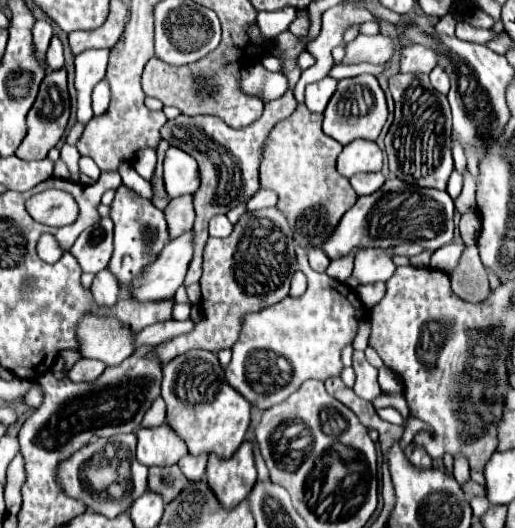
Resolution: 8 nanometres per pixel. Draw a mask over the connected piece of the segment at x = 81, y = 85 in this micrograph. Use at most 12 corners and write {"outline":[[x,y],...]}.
{"outline":[[109,51],[75,57],[77,119],[93,117],[91,91],[105,77]]}

